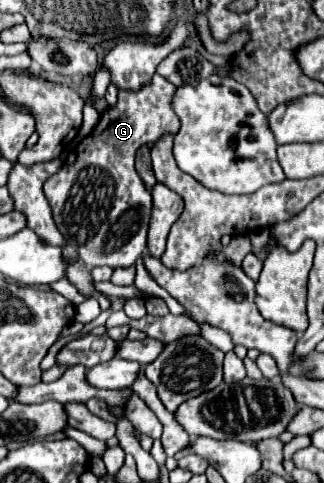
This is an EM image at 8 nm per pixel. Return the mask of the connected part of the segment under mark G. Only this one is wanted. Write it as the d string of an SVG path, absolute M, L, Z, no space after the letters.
M154 73L152 81L138 91L120 91L118 103L100 115L94 131L66 157L60 173L44 183L60 233L88 267L130 267L146 251L152 195L136 173L134 155L140 145L178 133L180 121L170 105L174 89Z

